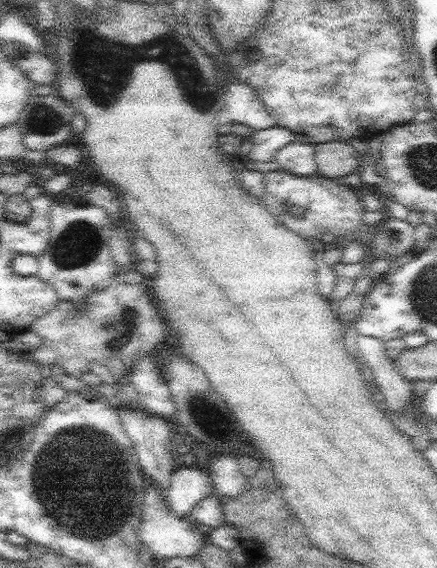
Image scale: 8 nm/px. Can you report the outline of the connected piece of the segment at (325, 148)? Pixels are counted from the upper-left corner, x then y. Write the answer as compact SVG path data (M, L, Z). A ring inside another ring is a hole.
M347 141L317 143L315 155L318 173L325 178L344 178L361 168L361 155Z

